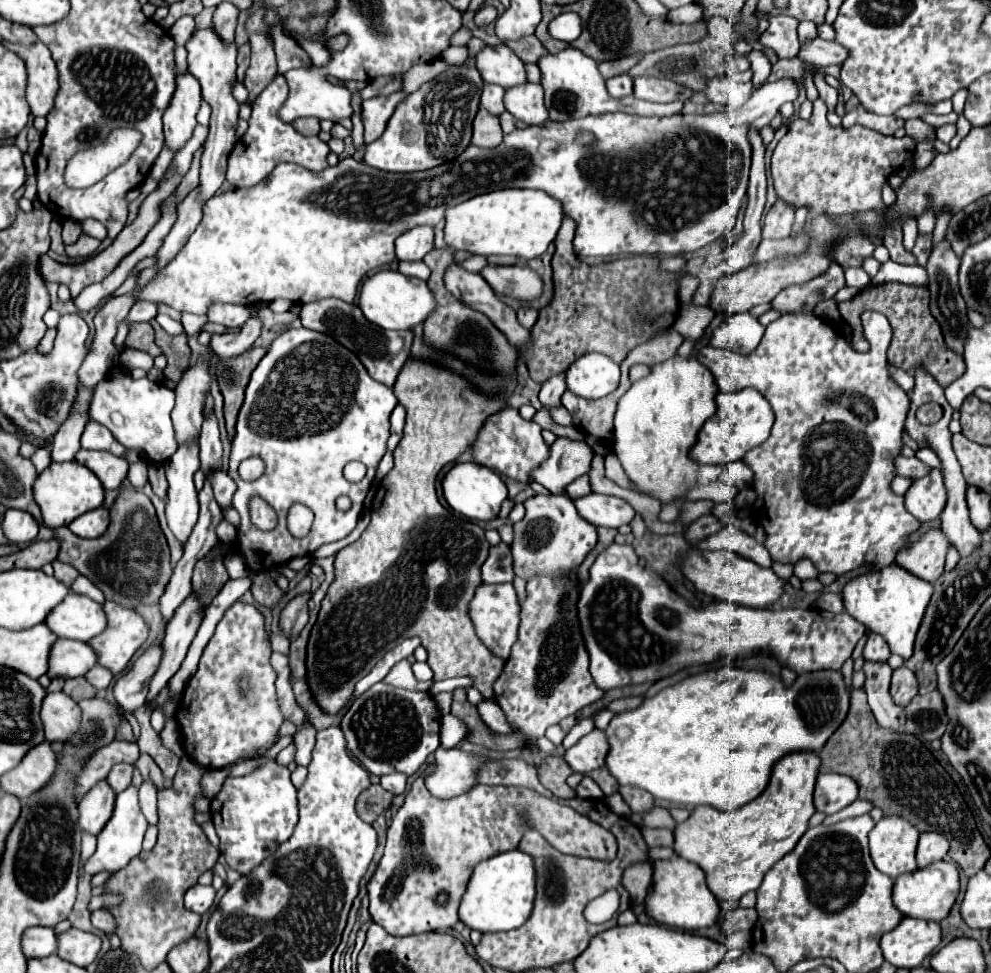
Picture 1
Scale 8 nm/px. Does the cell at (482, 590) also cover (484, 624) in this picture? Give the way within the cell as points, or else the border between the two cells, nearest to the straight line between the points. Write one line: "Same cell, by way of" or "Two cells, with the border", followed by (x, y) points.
Same cell, by way of (485, 616)

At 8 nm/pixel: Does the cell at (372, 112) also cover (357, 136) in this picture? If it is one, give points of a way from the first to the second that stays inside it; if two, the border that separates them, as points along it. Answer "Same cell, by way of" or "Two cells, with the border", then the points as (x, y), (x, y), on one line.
Two cells, with the border (361, 112), (362, 122), (365, 128), (365, 143)

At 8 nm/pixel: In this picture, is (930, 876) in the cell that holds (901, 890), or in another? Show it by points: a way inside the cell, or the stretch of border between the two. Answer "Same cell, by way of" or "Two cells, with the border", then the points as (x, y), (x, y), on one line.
Same cell, by way of (925, 889)

